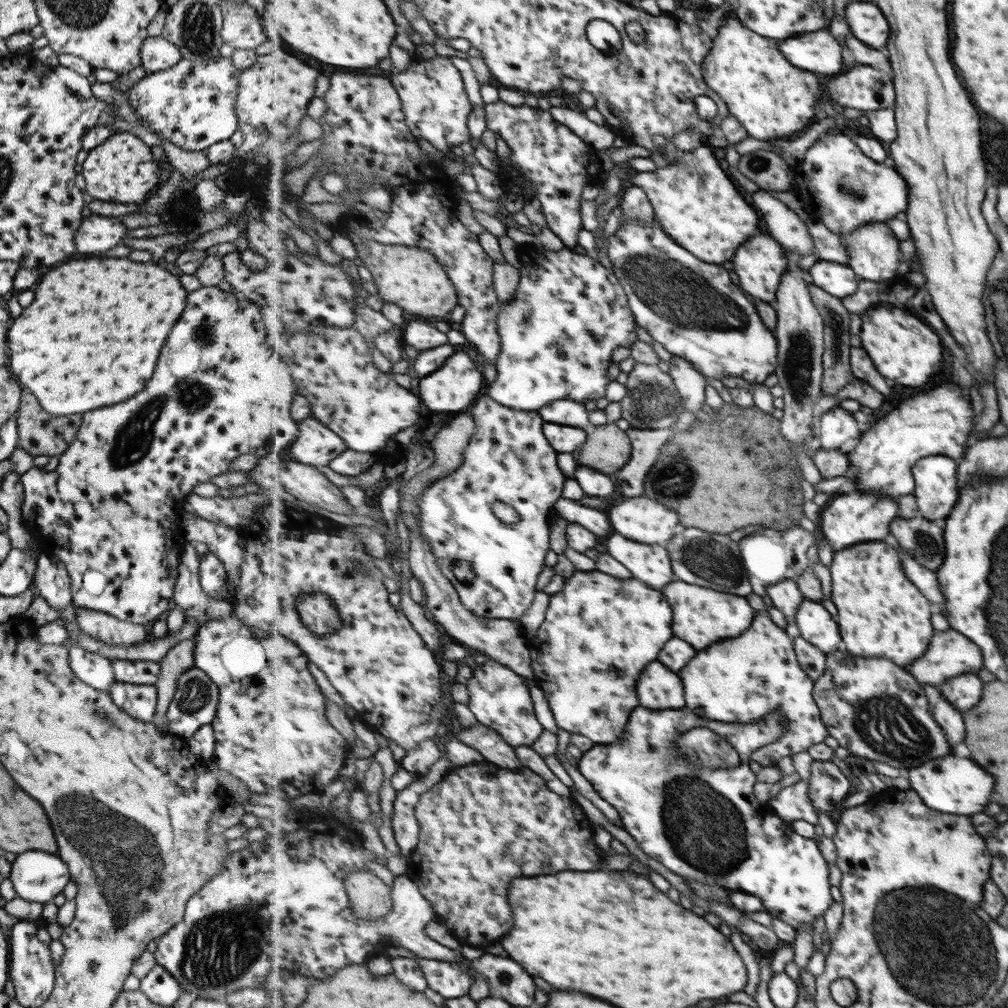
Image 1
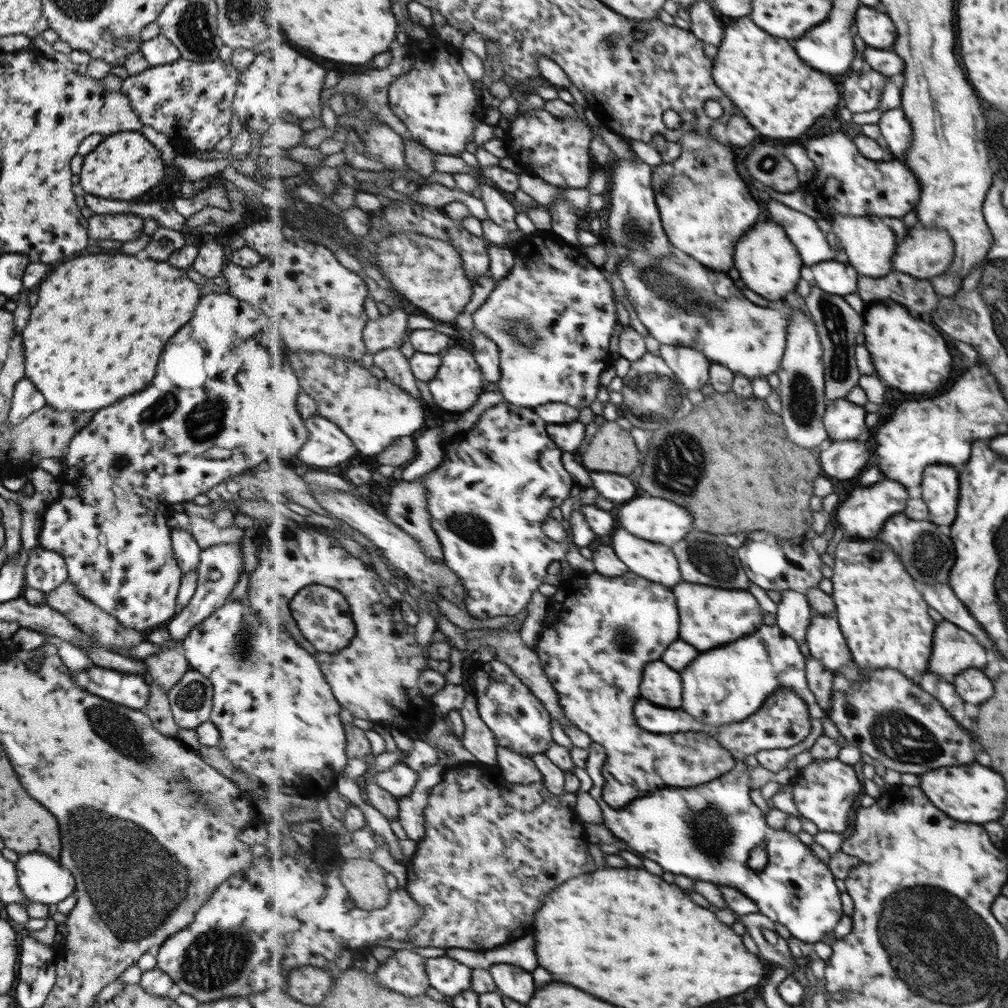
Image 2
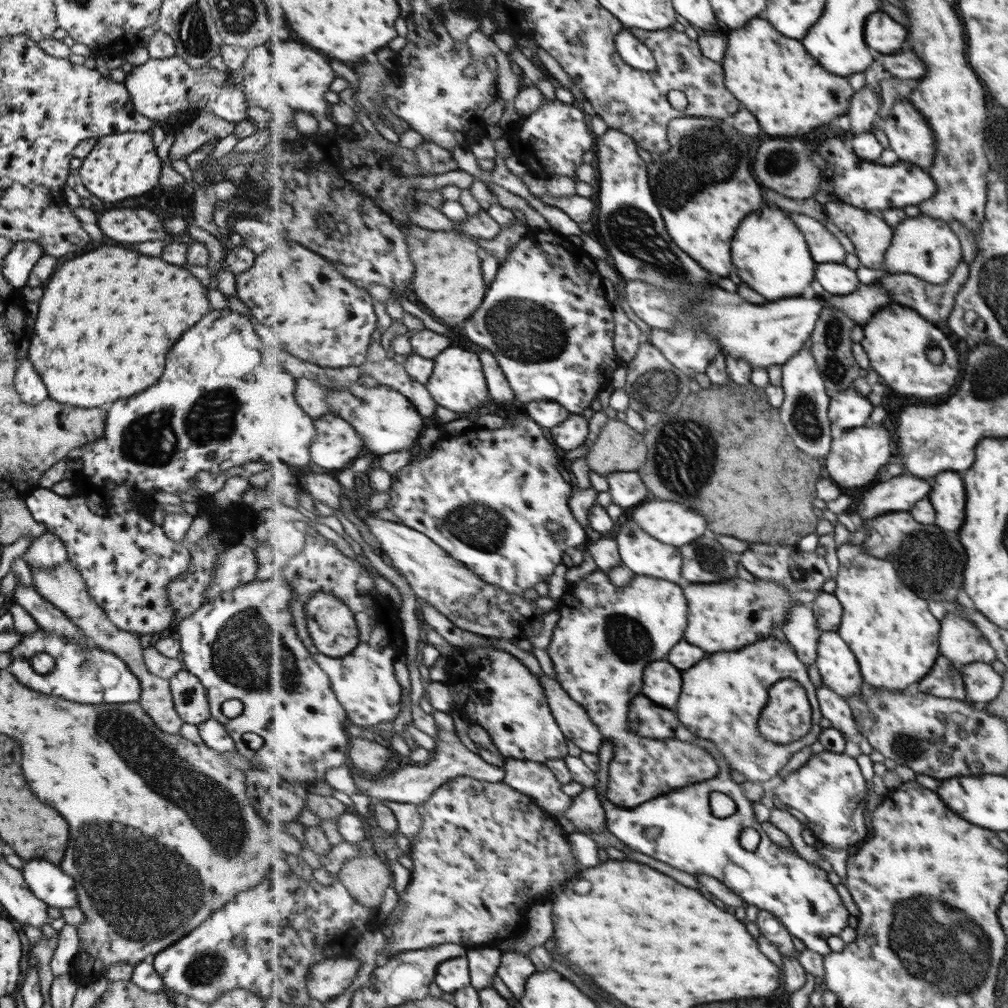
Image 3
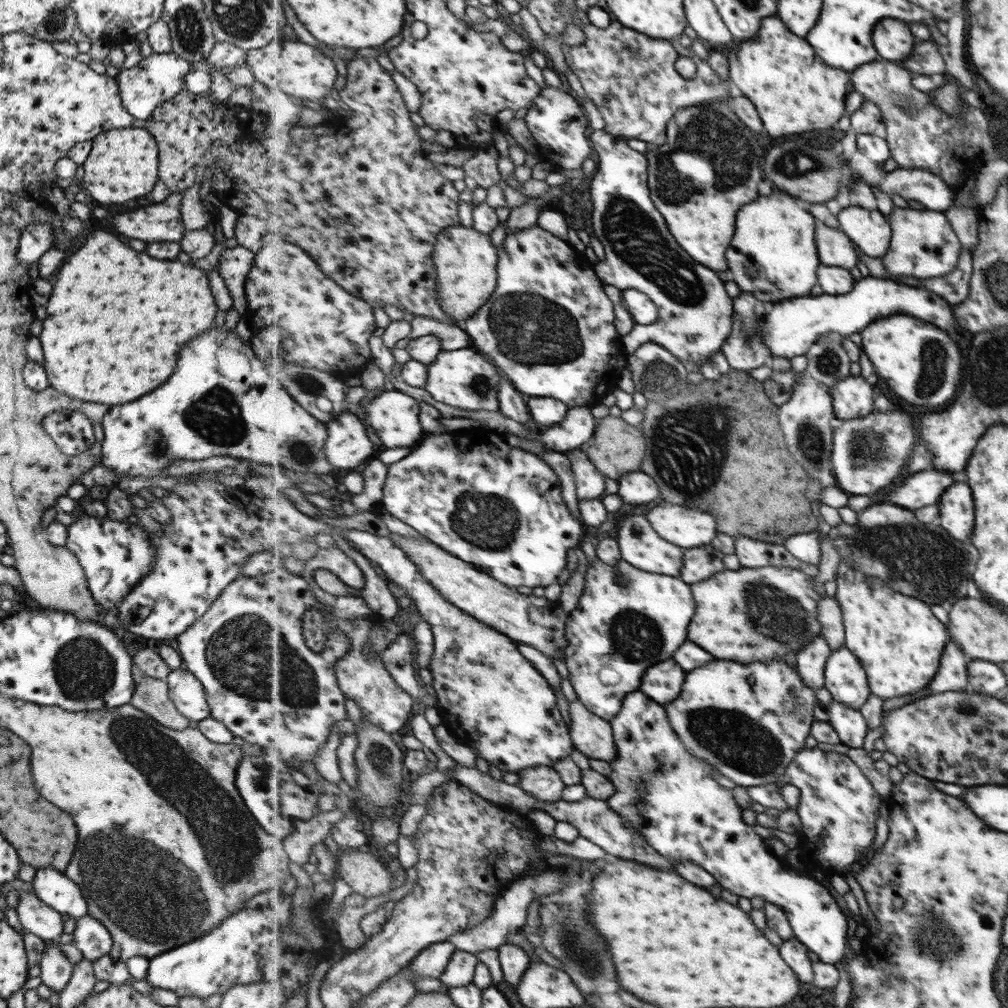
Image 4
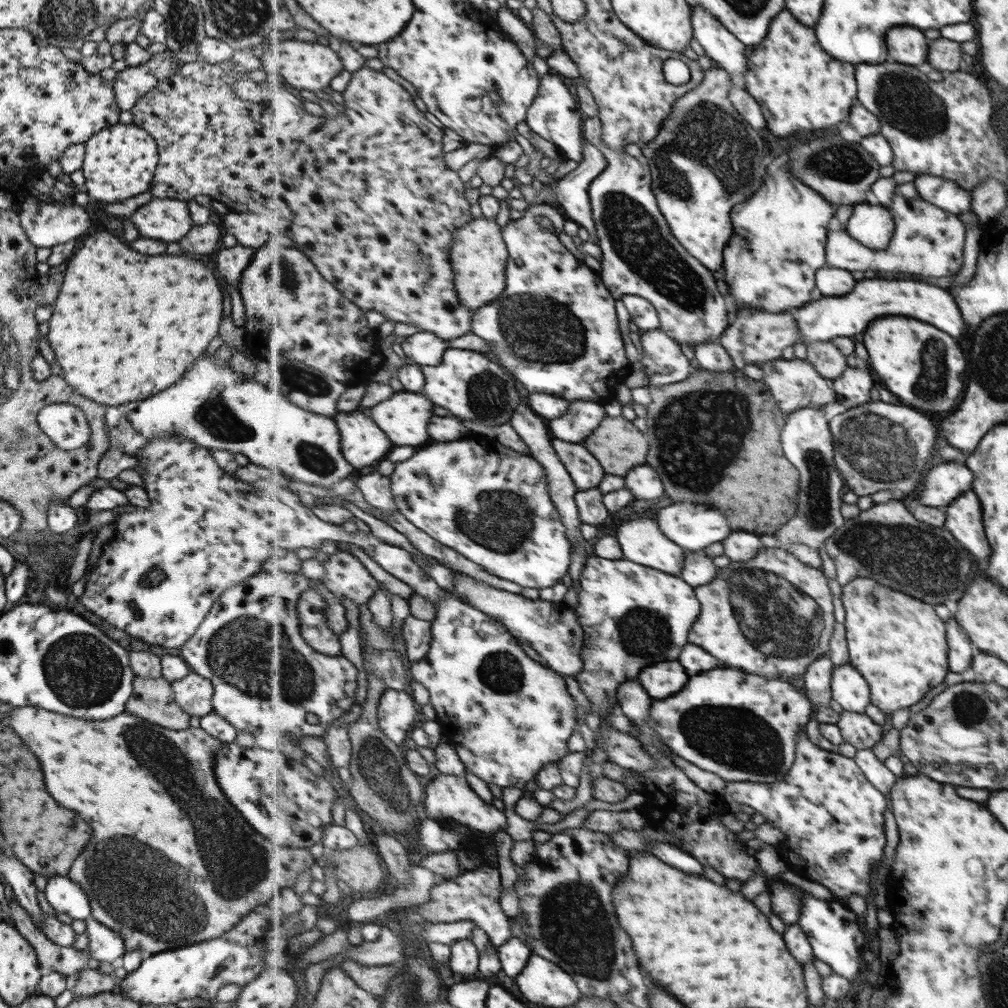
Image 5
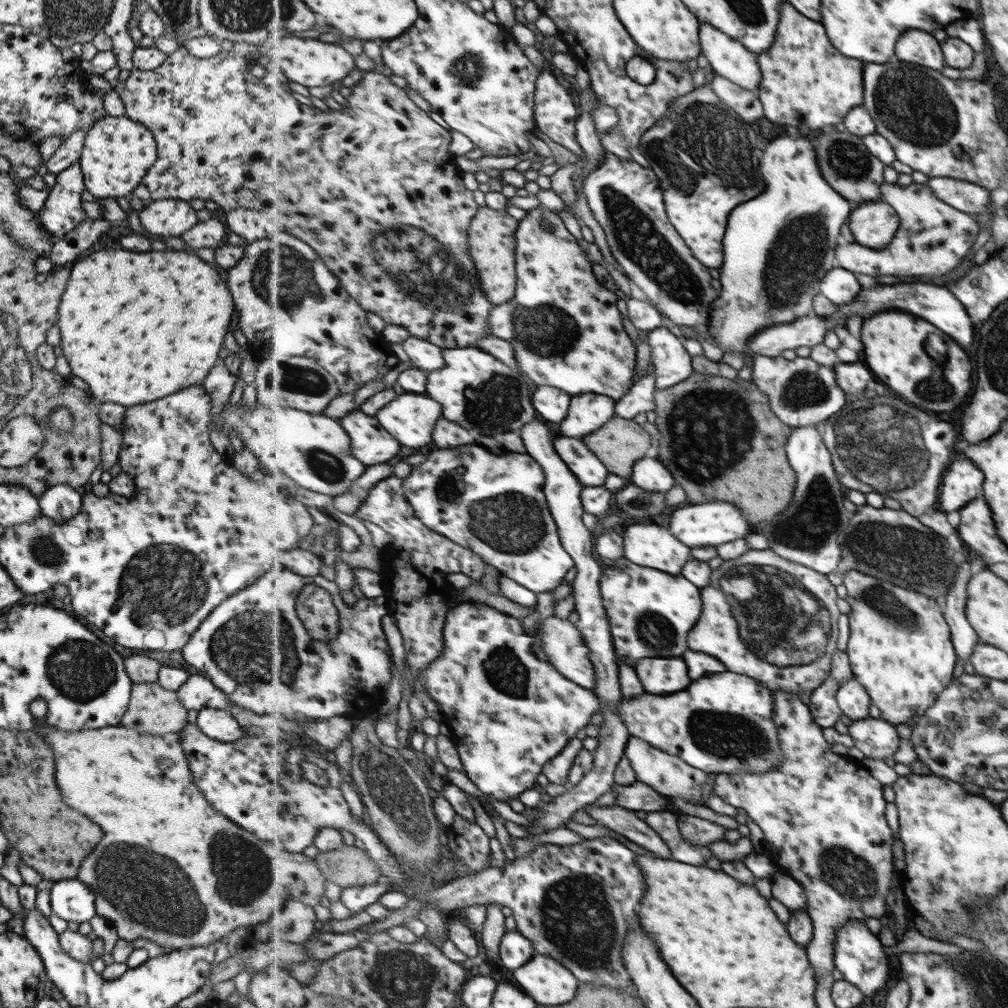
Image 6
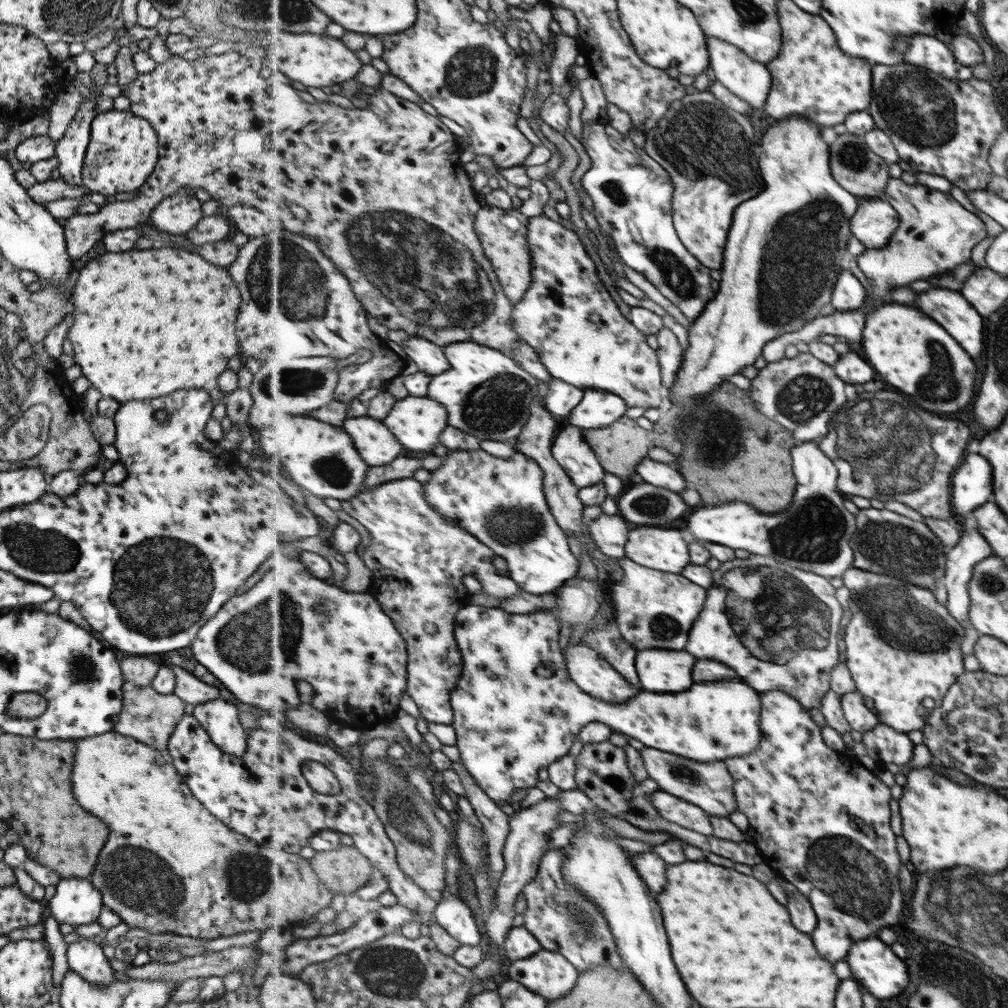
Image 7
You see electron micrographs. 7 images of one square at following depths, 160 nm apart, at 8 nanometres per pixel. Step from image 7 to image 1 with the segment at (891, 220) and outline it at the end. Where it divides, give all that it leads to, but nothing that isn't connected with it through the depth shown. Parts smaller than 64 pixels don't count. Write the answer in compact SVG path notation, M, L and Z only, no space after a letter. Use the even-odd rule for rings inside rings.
M869 223L850 234L840 235L842 243L849 253L849 266L867 280L889 280L903 271L900 240L893 234L887 223Z

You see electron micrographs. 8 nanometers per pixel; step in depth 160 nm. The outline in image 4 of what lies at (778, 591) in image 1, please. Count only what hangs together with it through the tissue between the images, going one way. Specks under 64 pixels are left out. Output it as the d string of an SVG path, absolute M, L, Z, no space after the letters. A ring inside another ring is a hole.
M821 634L797 651L796 667L802 680L815 691L826 688L826 664L832 655L831 647Z

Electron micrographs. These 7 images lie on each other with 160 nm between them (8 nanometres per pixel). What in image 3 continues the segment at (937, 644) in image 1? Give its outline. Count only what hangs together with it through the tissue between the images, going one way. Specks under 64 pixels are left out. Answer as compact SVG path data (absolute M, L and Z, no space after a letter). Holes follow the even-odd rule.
M945 613L943 632L939 632L939 654L954 666L995 660L994 648L982 632L966 617Z

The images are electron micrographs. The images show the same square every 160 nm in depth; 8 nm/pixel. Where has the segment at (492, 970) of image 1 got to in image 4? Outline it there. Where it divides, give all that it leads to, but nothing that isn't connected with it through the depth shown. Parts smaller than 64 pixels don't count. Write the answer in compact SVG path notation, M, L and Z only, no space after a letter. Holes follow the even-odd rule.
M505 943L497 951L499 952L503 980L517 986L521 982L525 971L532 965L533 955L529 950L511 943Z

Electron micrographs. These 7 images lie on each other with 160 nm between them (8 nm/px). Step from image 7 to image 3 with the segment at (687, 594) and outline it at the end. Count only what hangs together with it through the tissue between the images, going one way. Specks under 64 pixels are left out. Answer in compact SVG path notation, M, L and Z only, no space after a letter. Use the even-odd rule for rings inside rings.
M595 570L575 583L568 597L554 608L560 614L559 621L553 629L551 643L547 652L552 658L557 671L557 680L571 695L573 700L582 704L589 716L599 725L605 744L615 745L615 759L611 761L609 770L608 797L611 803L635 808L643 802L657 798L659 794L667 794L673 788L683 788L689 784L697 784L709 778L719 776L722 771L720 758L714 752L707 752L699 746L681 742L681 740L651 740L639 737L630 728L630 704L639 690L643 690L645 668L669 656L669 652L685 638L689 602L679 584L659 577L636 574L631 586L619 588L610 580L605 571Z

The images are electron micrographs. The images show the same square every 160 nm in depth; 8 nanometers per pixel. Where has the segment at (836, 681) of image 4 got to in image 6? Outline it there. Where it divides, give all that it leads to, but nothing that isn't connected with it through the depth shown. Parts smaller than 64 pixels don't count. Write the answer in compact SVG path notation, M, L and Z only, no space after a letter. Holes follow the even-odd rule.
M850 678L841 682L837 693L841 710L851 720L863 720L869 717L872 704L870 693L857 679Z

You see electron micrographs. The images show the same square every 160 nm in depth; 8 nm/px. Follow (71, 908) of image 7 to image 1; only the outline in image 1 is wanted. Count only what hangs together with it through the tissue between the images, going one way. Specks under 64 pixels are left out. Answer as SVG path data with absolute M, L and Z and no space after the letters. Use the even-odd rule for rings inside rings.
M41 851L19 853L10 864L8 879L19 898L45 903L59 894L70 875L63 861L55 854Z

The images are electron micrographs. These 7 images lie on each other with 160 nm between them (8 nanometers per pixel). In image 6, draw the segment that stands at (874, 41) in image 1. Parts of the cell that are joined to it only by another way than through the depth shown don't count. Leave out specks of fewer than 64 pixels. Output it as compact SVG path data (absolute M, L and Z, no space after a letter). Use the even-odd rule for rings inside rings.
M910 29L903 33L896 46L896 59L942 72L946 67L945 57L939 44L930 32Z

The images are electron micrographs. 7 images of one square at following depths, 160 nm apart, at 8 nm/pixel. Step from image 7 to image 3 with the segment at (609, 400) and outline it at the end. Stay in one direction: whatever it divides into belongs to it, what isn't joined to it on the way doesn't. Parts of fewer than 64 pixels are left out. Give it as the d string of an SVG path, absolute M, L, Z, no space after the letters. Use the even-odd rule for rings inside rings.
M573 414L565 424L561 423L561 426L548 430L548 433L554 443L559 444L560 451L575 450L587 442L589 420Z

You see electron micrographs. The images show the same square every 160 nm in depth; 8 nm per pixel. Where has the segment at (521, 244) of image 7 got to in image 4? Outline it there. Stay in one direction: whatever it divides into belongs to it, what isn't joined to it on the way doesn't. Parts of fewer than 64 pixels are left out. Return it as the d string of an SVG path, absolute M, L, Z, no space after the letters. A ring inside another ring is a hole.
M459 225L443 229L443 232L439 234L433 258L435 274L438 276L439 303L453 320L462 324L481 310L482 306L491 299L491 296L494 296L495 290L498 288L499 247L493 244L489 234L481 232L473 226Z

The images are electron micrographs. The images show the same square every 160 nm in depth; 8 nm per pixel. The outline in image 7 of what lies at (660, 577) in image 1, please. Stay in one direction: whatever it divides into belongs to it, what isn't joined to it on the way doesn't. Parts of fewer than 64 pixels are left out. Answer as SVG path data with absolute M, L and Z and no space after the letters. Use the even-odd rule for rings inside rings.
M638 526L630 531L626 557L647 568L682 574L692 564L689 550L679 530Z

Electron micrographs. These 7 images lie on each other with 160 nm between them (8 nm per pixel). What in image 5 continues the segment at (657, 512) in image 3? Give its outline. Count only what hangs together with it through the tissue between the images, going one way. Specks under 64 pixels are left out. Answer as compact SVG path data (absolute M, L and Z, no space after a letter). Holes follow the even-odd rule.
M673 504L657 520L667 536L686 550L701 550L731 534L727 516L705 504Z

